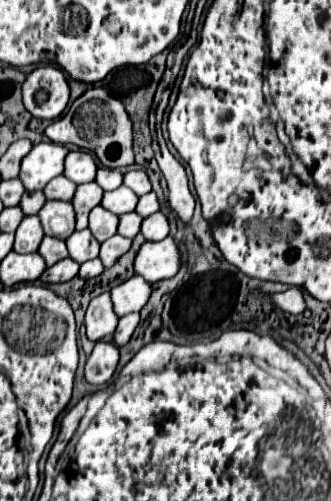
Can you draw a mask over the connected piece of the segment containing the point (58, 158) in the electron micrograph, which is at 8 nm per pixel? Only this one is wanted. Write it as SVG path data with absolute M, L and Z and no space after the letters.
M41 141L35 145L29 155L23 157L21 161L21 171L19 179L23 181L27 191L39 191L43 189L53 177L63 173L63 159L67 155L65 145L57 143L45 143Z

